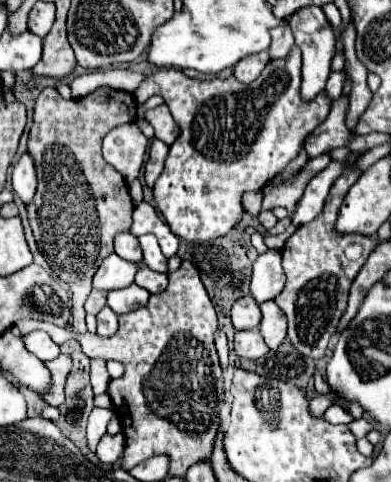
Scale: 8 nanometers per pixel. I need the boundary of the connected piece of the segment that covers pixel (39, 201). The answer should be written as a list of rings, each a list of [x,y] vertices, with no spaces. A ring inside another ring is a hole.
[[[47,87],[38,96],[33,111],[33,126],[29,134],[29,146],[27,152],[31,154],[35,162],[35,172],[37,172],[37,194],[31,206],[27,206],[29,214],[29,224],[33,228],[35,240],[39,242],[39,248],[49,262],[51,270],[71,288],[71,314],[73,314],[73,330],[79,332],[85,322],[85,312],[83,304],[91,292],[91,278],[97,272],[97,266],[101,264],[103,258],[113,254],[113,238],[119,232],[129,232],[133,224],[133,202],[129,196],[129,188],[125,184],[125,178],[121,172],[117,172],[113,166],[109,166],[103,156],[101,156],[101,140],[109,130],[113,130],[119,124],[133,122],[137,112],[137,102],[133,108],[133,94],[123,92],[123,90],[113,90],[113,88],[97,88],[95,92],[75,98],[75,100],[65,100],[55,88]]]

